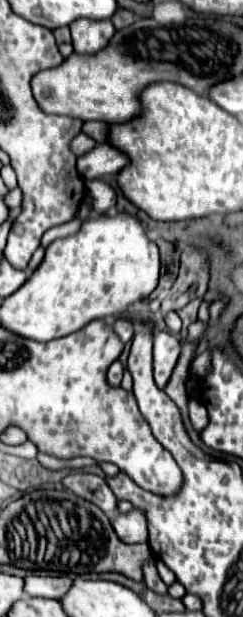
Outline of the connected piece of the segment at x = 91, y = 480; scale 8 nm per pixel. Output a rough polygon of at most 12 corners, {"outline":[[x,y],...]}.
{"outline":[[79,471],[61,483],[107,515],[117,511],[103,477]]}

